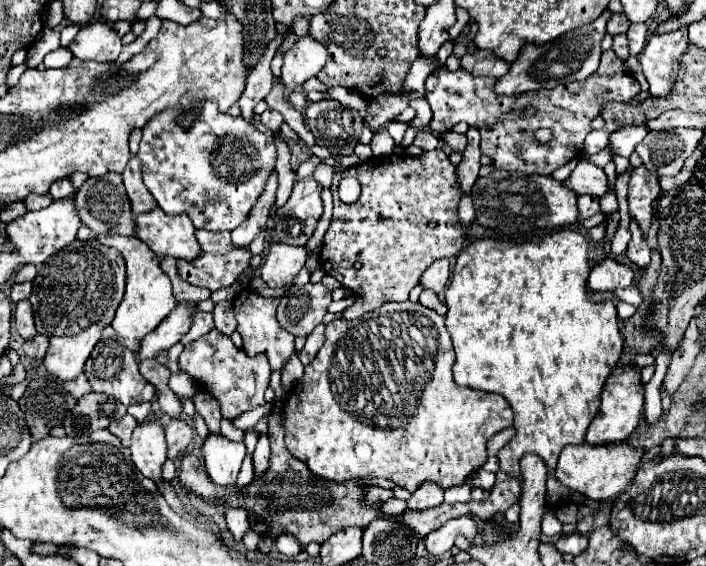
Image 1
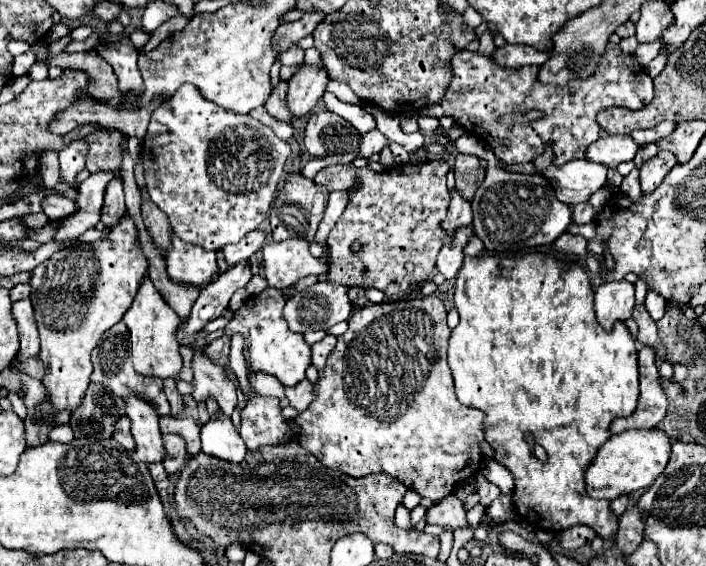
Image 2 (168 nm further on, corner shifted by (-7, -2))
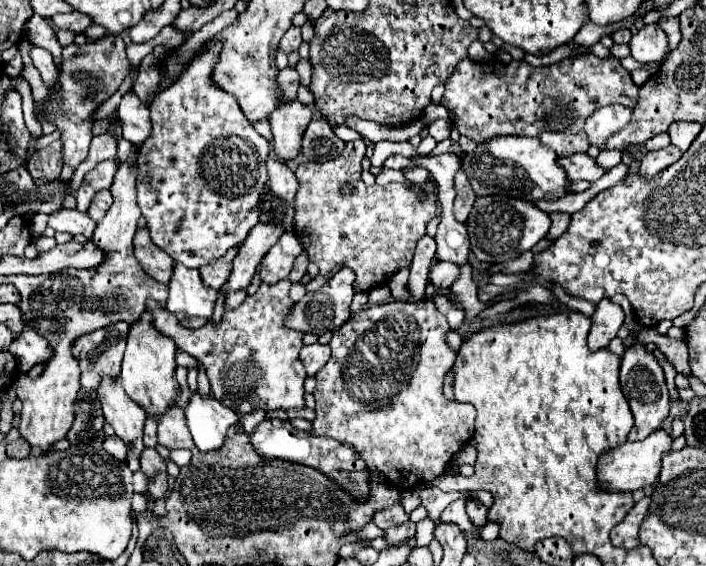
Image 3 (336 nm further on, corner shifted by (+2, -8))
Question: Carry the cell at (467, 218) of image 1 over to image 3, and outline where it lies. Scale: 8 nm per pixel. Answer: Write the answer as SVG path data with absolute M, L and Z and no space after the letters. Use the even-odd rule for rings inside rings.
M466 263L460 269L458 279L450 285L450 293L456 295L464 309L464 321L474 321L476 315L484 309L484 305L476 297L476 283L472 279L472 265Z

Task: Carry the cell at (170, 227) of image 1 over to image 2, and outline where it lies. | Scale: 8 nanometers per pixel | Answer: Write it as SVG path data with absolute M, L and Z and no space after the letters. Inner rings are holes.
M173 235L171 251L167 253L167 273L175 283L205 287L211 281L211 275L217 273L215 251L183 243Z

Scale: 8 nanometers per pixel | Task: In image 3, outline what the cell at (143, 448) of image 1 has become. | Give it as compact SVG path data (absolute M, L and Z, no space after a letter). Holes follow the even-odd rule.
M102 377L96 393L102 403L106 423L114 427L116 435L128 447L128 457L126 457L128 467L132 471L138 471L140 453L144 451L142 431L144 431L146 413L126 395L120 377Z

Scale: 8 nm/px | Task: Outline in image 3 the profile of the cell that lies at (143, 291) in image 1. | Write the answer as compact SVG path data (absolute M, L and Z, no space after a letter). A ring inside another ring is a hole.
M144 313L138 323L130 325L120 377L122 377L122 385L128 397L134 403L138 403L146 411L148 417L160 419L164 413L168 413L168 409L176 405L176 399L180 395L180 385L174 379L174 369L176 369L174 353L176 353L174 341L154 329L150 313Z

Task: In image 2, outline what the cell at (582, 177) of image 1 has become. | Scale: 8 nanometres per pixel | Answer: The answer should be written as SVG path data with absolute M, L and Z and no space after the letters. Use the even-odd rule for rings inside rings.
M545 151L535 159L537 173L545 175L557 191L557 199L567 205L577 205L589 201L589 197L605 185L607 167L601 163L591 163L589 159L575 159L563 167L551 165L551 151Z

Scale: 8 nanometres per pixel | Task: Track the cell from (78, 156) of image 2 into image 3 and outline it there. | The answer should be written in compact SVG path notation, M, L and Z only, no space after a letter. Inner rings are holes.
M106 35L98 41L86 41L84 45L70 43L62 49L62 61L58 71L58 81L48 91L50 105L46 107L44 115L36 115L36 119L44 117L60 131L64 163L76 169L88 155L96 109L118 91L118 87L130 73L130 63L126 59L126 43L120 35Z

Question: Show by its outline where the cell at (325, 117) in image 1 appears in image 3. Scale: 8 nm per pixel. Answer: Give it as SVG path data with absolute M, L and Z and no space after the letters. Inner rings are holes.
M316 119L310 121L304 133L302 155L308 161L330 161L342 153L344 145L346 143L336 137L332 125L326 119Z

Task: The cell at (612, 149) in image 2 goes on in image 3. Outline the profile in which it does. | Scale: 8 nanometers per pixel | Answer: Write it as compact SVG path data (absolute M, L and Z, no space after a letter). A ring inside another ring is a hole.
M578 153L574 157L558 157L558 165L566 169L566 177L570 177L570 183L576 183L576 181L594 183L604 175L604 169L602 167L598 169L596 161L586 153Z

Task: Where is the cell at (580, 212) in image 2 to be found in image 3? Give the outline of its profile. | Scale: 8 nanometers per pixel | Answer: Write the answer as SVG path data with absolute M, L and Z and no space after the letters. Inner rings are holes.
M550 213L552 217L552 227L550 227L550 233L546 235L546 239L558 239L570 225L570 215L568 213Z

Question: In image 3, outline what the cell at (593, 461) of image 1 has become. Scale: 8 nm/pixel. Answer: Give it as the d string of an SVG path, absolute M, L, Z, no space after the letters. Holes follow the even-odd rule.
M656 429L642 441L628 441L610 453L604 453L598 461L598 481L602 487L612 491L636 491L642 487L652 485L660 475L660 461L662 455L672 449L672 437L664 429Z

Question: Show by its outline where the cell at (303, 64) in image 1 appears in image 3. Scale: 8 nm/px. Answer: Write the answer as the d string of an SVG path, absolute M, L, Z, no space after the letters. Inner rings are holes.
M290 101L286 105L280 105L272 115L270 115L270 127L272 127L272 149L274 153L290 161L298 157L302 149L302 137L312 119L312 111L306 109L300 101Z

